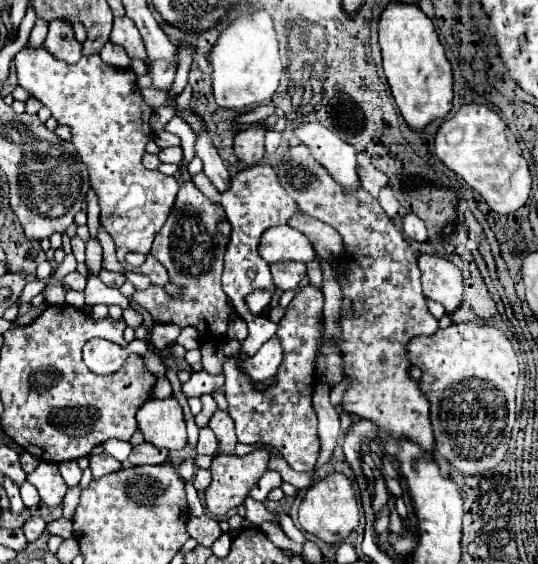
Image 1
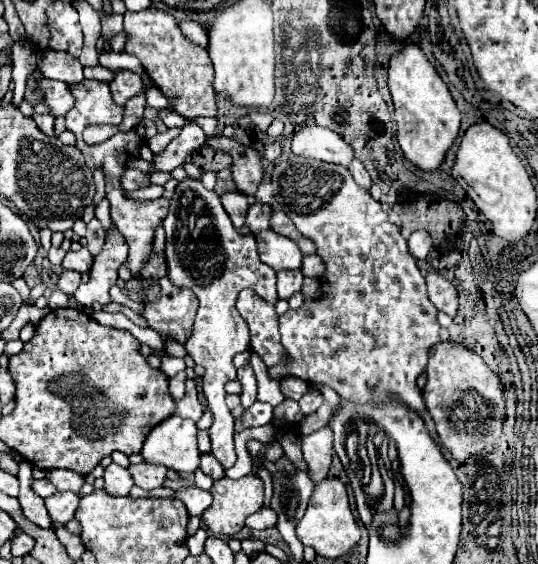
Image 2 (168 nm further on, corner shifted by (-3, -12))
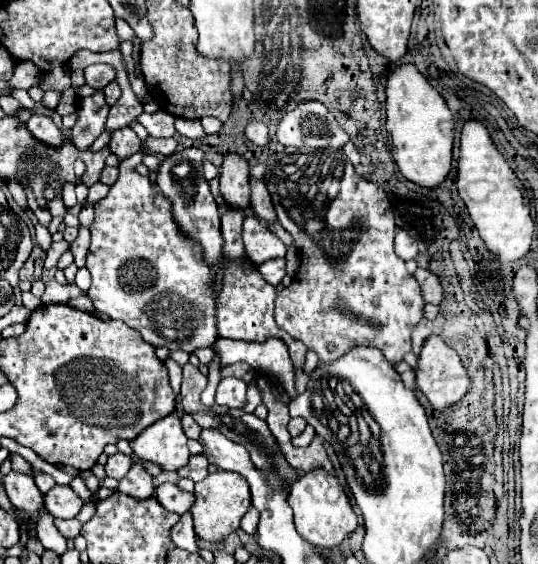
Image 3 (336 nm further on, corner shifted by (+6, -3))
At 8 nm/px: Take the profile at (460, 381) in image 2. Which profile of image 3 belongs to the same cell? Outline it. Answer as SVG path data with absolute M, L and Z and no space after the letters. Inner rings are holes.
M431 335L421 349L419 361L417 361L417 389L429 399L431 407L437 411L445 411L457 401L465 397L465 393L471 389L471 377L467 375L467 369L463 361L459 359L457 351L453 351L439 335Z

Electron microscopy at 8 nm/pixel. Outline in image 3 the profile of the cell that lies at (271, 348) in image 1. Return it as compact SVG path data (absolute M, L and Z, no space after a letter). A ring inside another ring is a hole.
M285 147L281 153L271 153L269 161L267 161L267 171L263 181L267 183L267 189L271 193L275 211L277 211L277 219L279 225L283 225L291 237L295 239L295 245L299 249L299 271L293 279L293 283L289 287L285 287L275 301L275 321L279 325L279 329L287 331L293 339L299 339L305 343L305 347L309 351L315 351L321 363L333 363L335 359L343 357L347 351L351 351L351 347L379 347L385 355L385 359L395 367L399 361L403 361L403 357L411 351L411 331L421 323L421 319L425 317L423 307L425 307L425 299L421 297L421 289L419 283L415 281L415 277L405 269L405 261L401 257L395 255L393 251L393 239L395 239L395 215L391 209L391 203L385 195L383 189L379 189L377 185L365 181L363 177L359 177L351 165L351 161L347 159L347 155L339 149L313 149L313 147Z

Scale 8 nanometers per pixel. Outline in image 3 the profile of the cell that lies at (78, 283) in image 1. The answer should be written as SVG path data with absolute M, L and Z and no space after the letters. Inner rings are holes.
M137 151L127 157L119 165L119 179L111 187L109 195L93 205L95 221L91 225L91 247L87 253L87 269L93 283L87 295L99 313L125 321L153 347L183 349L193 353L197 347L211 347L217 339L213 281L207 265L199 257L199 247L179 235L179 229L171 219L171 201L163 199L159 187L151 184L150 176L135 171L143 157L145 151Z

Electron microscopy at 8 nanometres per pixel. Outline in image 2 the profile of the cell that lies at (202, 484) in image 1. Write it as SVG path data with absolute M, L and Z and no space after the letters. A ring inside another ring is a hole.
M196 486L180 488L180 490L174 492L172 498L174 498L174 500L180 500L180 502L186 506L186 510L188 510L190 516L202 516L204 510L212 504L210 492L200 490L200 488L196 488Z

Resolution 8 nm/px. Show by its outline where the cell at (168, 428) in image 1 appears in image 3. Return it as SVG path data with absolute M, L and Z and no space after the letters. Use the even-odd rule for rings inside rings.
M175 413L149 425L131 441L133 455L141 461L153 461L165 471L177 471L189 461L187 437Z

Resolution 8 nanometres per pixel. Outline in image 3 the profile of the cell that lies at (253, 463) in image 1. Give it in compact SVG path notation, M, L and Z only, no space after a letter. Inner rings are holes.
M217 471L207 475L203 481L195 483L195 505L191 507L191 515L195 521L195 533L205 541L221 541L229 533L239 529L241 517L251 505L251 493L247 491L247 481L239 479L239 475L231 475L229 471Z

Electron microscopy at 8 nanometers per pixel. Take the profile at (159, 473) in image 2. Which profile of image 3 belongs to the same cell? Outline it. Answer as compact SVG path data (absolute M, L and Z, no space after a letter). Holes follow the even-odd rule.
M133 459L129 473L119 481L119 491L137 499L147 499L153 495L155 491L153 477L147 473L147 469L139 459Z

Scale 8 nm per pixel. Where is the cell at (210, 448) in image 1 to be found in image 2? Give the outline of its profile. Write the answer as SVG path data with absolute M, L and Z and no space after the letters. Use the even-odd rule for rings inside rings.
M212 454L200 458L200 470L204 474L208 474L212 480L218 480L224 476L224 468L220 468L220 462L216 462L216 458Z

